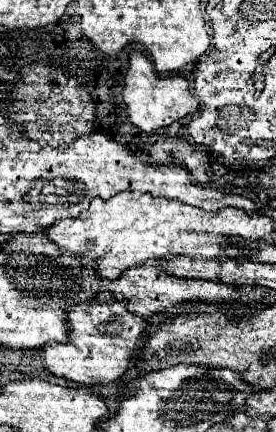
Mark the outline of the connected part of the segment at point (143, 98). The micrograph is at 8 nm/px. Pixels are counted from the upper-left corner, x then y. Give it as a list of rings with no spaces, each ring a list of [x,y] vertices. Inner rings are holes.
[[[140,51],[130,53],[130,69],[126,73],[126,87],[124,87],[124,103],[128,107],[130,123],[142,129],[144,133],[152,133],[154,129],[168,127],[170,123],[198,111],[198,101],[190,95],[188,81],[180,75],[158,77],[152,71],[152,63]]]

